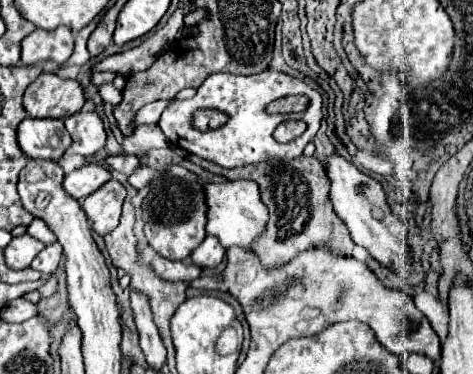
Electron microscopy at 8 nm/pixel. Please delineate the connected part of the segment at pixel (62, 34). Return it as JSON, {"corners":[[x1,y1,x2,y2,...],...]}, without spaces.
{"corners":[[58,26,56,30,40,30,36,28,22,40,22,64,38,64,42,60,56,60,64,64,74,50,74,34,66,26]]}

